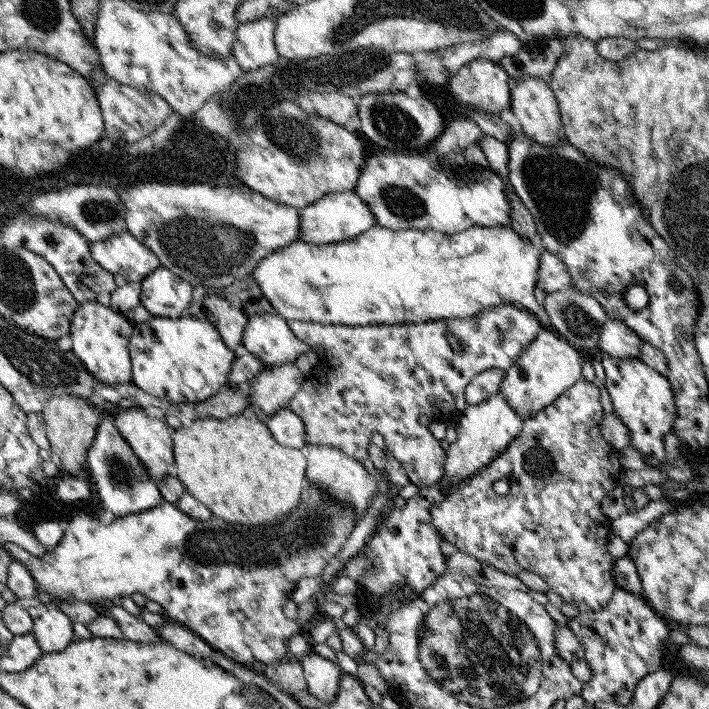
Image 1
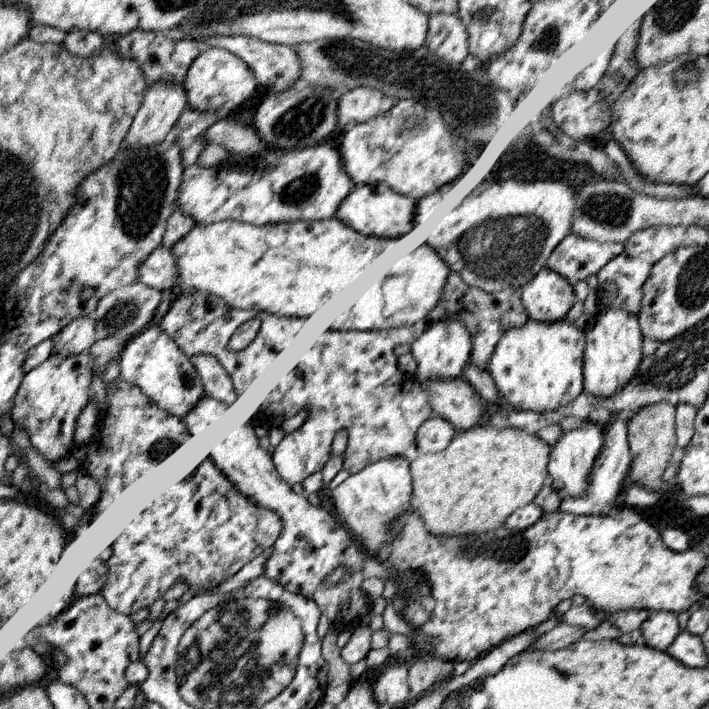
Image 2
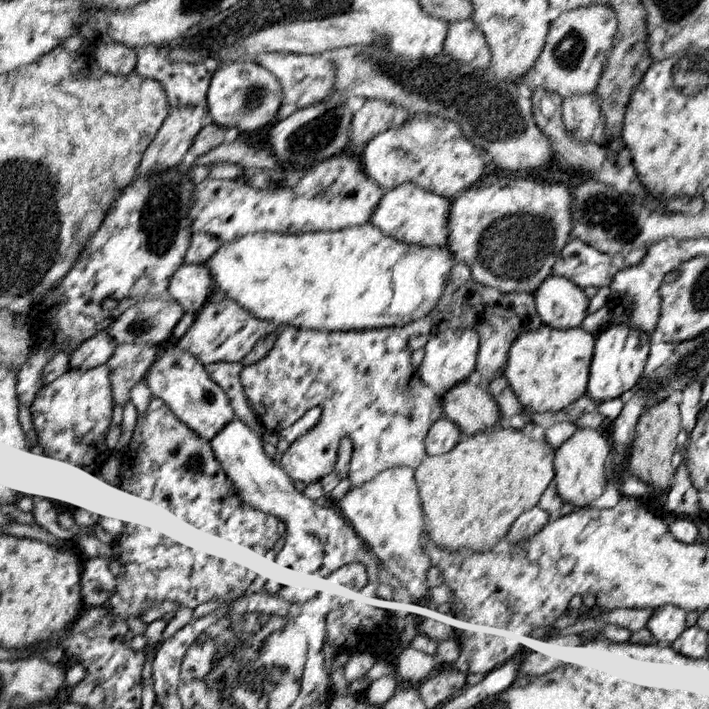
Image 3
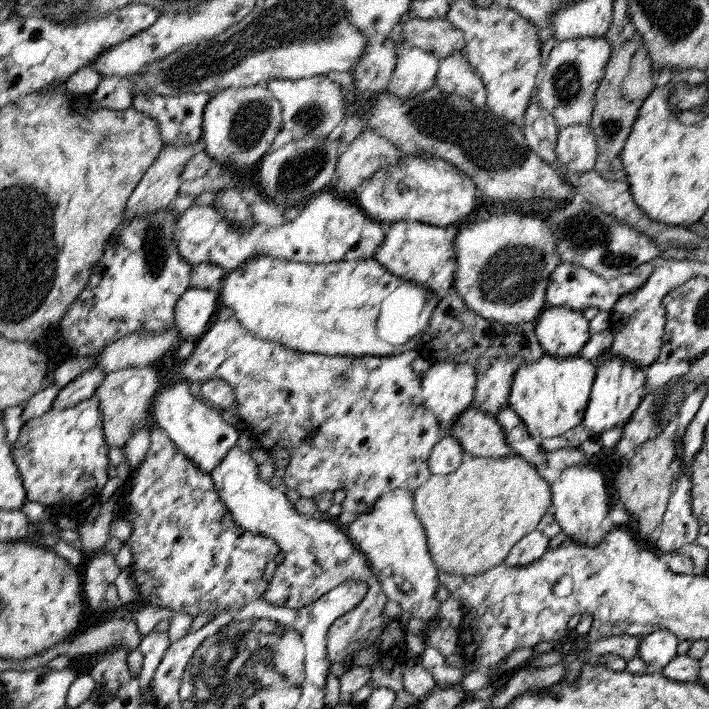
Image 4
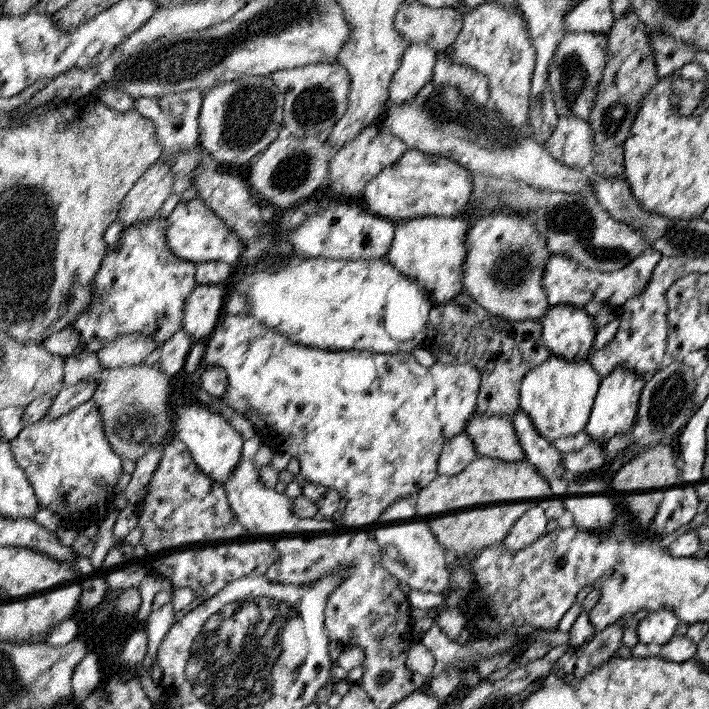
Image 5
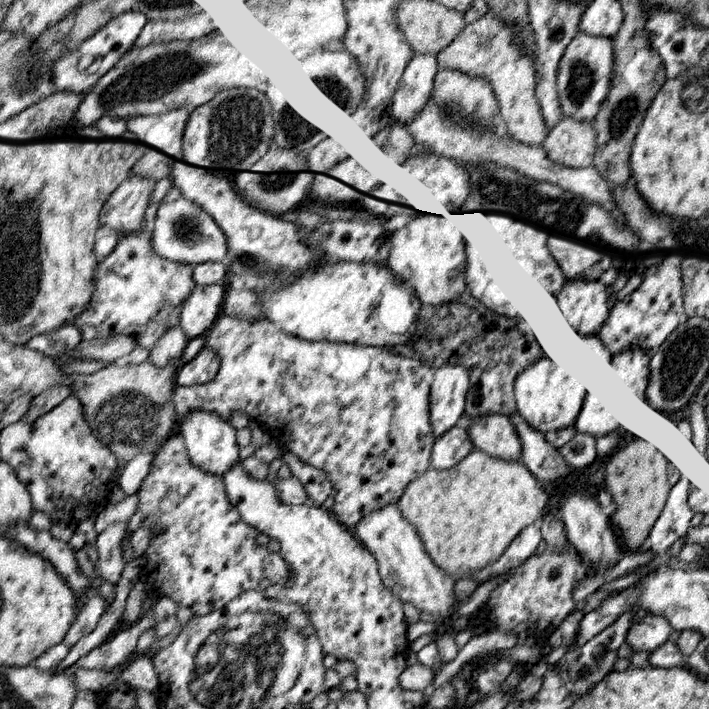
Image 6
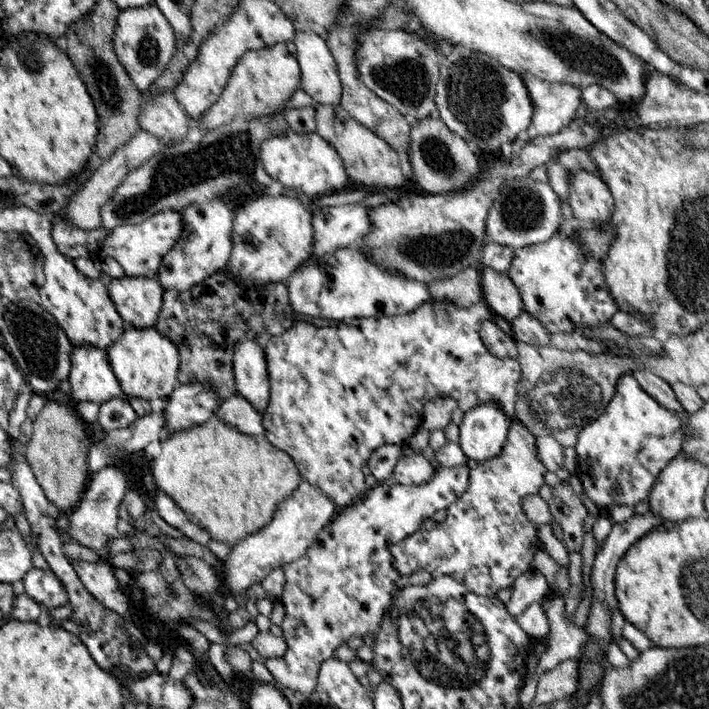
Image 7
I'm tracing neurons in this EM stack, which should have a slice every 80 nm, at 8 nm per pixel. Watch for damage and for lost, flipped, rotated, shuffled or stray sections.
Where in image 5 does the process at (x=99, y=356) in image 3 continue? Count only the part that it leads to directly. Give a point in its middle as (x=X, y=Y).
(x=75, y=396)

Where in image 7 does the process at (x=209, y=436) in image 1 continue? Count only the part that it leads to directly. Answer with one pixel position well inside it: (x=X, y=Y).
(x=228, y=482)

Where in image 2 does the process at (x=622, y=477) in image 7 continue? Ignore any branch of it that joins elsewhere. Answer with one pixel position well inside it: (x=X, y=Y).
(x=53, y=395)

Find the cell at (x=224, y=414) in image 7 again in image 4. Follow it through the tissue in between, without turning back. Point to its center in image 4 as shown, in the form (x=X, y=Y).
(x=447, y=457)

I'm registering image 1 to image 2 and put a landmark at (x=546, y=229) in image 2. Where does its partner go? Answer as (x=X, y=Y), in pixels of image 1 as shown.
(x=163, y=231)

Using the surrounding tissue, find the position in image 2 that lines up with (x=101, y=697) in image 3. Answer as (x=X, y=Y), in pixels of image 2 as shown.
(x=96, y=687)

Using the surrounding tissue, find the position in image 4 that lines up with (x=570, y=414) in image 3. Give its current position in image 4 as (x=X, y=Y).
(x=565, y=437)

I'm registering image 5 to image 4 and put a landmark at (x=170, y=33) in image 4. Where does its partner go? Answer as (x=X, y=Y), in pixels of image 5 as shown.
(x=171, y=23)

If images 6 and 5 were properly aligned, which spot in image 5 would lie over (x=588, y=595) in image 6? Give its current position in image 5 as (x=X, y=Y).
(x=593, y=587)

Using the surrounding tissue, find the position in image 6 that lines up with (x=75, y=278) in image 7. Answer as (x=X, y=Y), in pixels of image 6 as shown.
(x=652, y=288)

